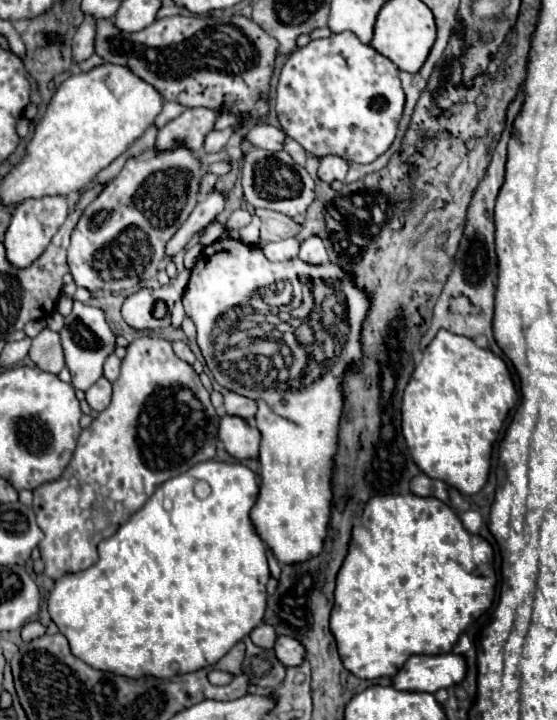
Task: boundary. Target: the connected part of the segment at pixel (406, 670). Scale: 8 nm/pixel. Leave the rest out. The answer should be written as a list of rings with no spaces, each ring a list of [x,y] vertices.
[[[412,655],[394,677],[400,691],[436,693],[442,687],[460,683],[466,677],[466,661],[462,655]]]

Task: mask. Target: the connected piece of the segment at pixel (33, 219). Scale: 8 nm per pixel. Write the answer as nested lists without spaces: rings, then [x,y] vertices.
[[[62,195],[44,197],[44,199],[28,199],[26,203],[18,205],[12,213],[12,221],[10,221],[6,237],[4,237],[8,261],[16,267],[32,265],[42,255],[42,251],[48,247],[48,243],[56,235],[56,231],[62,227],[66,215],[68,215],[68,199]]]

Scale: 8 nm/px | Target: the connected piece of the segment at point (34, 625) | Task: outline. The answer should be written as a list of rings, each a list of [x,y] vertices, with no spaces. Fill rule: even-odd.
[[[30,621],[30,623],[26,623],[26,625],[22,627],[22,639],[24,639],[24,641],[38,639],[38,637],[42,637],[44,633],[46,633],[46,627],[44,627],[42,623],[38,623],[38,621]]]

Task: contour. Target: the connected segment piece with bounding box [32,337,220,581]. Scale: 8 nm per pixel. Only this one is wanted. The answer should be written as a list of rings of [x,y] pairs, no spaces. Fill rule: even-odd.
[[[138,337],[134,339],[130,345],[128,345],[128,353],[126,357],[122,359],[122,371],[120,371],[120,377],[112,383],[114,387],[114,395],[112,395],[112,401],[110,405],[98,413],[96,419],[92,419],[90,427],[82,429],[80,433],[80,439],[78,439],[78,447],[72,455],[72,461],[68,463],[62,479],[58,481],[50,481],[50,483],[44,483],[40,485],[38,489],[34,489],[34,515],[36,515],[36,523],[38,527],[44,531],[44,539],[38,543],[38,549],[40,549],[40,557],[44,561],[44,573],[50,577],[50,579],[60,579],[62,575],[66,573],[76,573],[76,571],[84,571],[88,567],[92,567],[98,559],[98,553],[96,553],[96,545],[100,543],[100,539],[106,539],[110,535],[116,533],[116,529],[120,527],[120,523],[126,523],[130,515],[134,515],[148,499],[150,495],[156,491],[156,487],[164,481],[168,481],[170,477],[176,477],[176,475],[182,475],[184,471],[188,471],[192,465],[200,463],[200,461],[206,461],[206,459],[212,459],[216,455],[216,443],[218,443],[218,413],[216,409],[212,407],[210,403],[210,393],[204,389],[204,385],[200,383],[200,377],[198,373],[192,369],[192,365],[184,363],[182,359],[178,359],[172,351],[172,345],[164,339],[156,339],[156,337]]]

